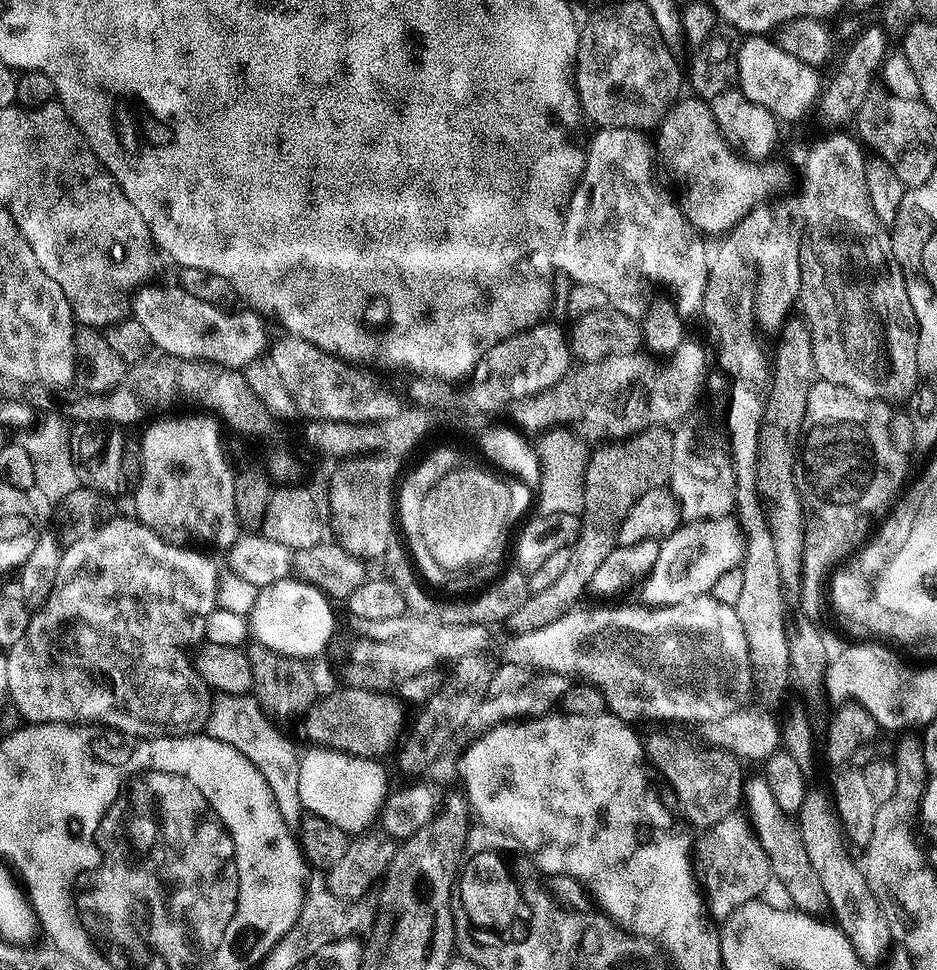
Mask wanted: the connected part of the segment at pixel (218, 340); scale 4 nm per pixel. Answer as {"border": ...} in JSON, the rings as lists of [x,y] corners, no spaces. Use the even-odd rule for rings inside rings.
{"border":[[[173,286],[173,288],[152,288],[140,301],[136,304],[136,312],[134,312],[134,319],[138,322],[142,322],[142,326],[146,326],[146,334],[150,334],[153,345],[165,356],[177,356],[178,358],[186,358],[187,360],[205,360],[211,364],[217,364],[223,368],[235,368],[242,370],[247,366],[249,362],[256,359],[256,357],[265,351],[264,348],[264,336],[260,333],[260,324],[262,320],[257,313],[251,310],[243,310],[244,312],[228,312],[232,310],[221,310],[217,305],[211,304],[210,302],[202,302],[202,298],[194,298],[194,294],[186,294],[184,289],[179,286]]]}

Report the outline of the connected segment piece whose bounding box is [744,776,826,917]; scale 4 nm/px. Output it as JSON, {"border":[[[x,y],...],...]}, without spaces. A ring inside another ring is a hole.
{"border":[[[756,776],[744,784],[744,800],[748,803],[746,815],[752,825],[752,831],[760,840],[762,850],[768,859],[768,867],[774,880],[784,887],[788,895],[787,903],[795,911],[803,912],[813,917],[819,917],[825,911],[822,904],[823,897],[820,894],[818,876],[814,874],[814,868],[810,866],[810,860],[806,858],[806,852],[800,842],[800,833],[796,831],[795,823],[786,817],[785,809],[778,806],[778,802],[772,793],[769,781],[763,776]]]}

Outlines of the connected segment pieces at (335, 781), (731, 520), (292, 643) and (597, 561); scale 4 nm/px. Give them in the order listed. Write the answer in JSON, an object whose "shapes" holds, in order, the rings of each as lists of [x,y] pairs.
{"shapes":[[[[312,746],[300,759],[298,794],[307,813],[325,818],[343,832],[359,834],[369,829],[383,811],[390,787],[381,761],[354,756],[334,748]]],[[[733,515],[689,519],[679,523],[669,535],[661,539],[659,558],[645,579],[644,586],[664,592],[663,603],[677,604],[688,598],[707,595],[728,570],[743,561],[744,532],[739,519]]],[[[287,578],[259,589],[257,601],[250,613],[250,636],[255,643],[274,650],[283,656],[309,658],[316,656],[332,640],[336,628],[333,605],[327,596],[316,588],[295,578]]],[[[667,427],[644,428],[635,436],[615,442],[601,443],[597,447],[600,449],[597,452],[595,449],[589,455],[584,475],[584,510],[580,516],[580,533],[570,548],[570,563],[566,565],[566,571],[548,589],[529,594],[526,602],[522,602],[522,606],[518,606],[518,610],[514,610],[512,617],[506,621],[507,627],[512,627],[513,633],[529,632],[538,630],[542,626],[550,626],[550,622],[562,618],[581,603],[580,594],[587,591],[590,578],[594,576],[598,566],[602,566],[603,559],[618,547],[616,542],[618,530],[622,526],[622,518],[626,518],[630,506],[634,506],[634,502],[638,502],[638,498],[642,498],[642,494],[646,494],[648,488],[667,477],[671,464],[671,442],[672,433]]]]}

